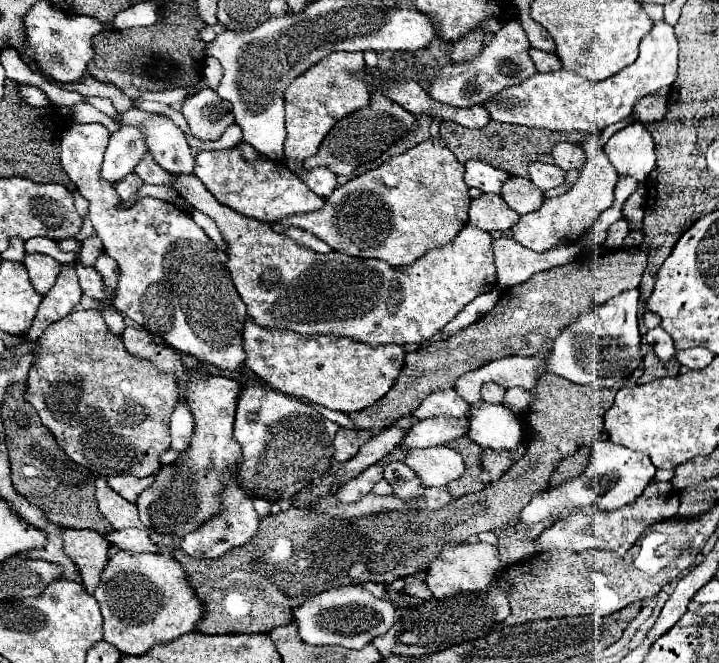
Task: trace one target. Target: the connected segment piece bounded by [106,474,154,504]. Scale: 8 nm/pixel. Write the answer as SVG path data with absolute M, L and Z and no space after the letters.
M124 474L124 476L108 476L106 482L108 482L108 486L114 492L118 492L122 498L126 498L128 502L134 504L138 500L138 494L142 490L146 490L154 482L154 478L152 476L148 476L148 478L136 478L136 476Z

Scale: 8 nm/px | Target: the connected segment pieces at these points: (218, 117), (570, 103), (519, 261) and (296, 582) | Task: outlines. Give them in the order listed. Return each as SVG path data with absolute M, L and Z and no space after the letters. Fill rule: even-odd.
M204 88L188 96L182 104L182 114L188 120L190 134L198 140L218 140L224 130L234 124L232 104L222 100L214 90Z
M656 22L654 28L640 42L638 60L634 64L630 64L628 68L624 68L622 72L618 72L616 76L612 76L612 78L606 78L602 82L592 82L592 80L586 80L584 76L576 76L576 72L570 72L566 68L556 70L556 72L546 72L546 74L534 74L532 78L524 80L522 84L498 92L484 106L488 108L492 120L498 120L498 122L520 124L520 126L530 126L530 128L580 130L580 132L600 134L606 126L616 124L616 122L624 120L626 116L630 116L634 104L642 96L646 96L646 94L650 94L650 92L654 92L662 86L670 86L676 80L676 66L678 66L678 42L676 42L674 30L666 22Z
M510 236L494 238L492 250L494 250L494 264L498 268L500 288L522 284L536 272L568 264L582 252L578 244L568 244L540 254L540 252L532 252L522 244L516 244L516 240Z
M542 374L536 388L532 390L536 400L530 404L528 410L528 422L534 430L534 436L528 444L526 454L508 470L502 474L500 480L486 484L480 492L466 494L448 506L428 512L378 512L362 518L342 520L334 518L330 514L318 514L314 510L306 508L290 508L286 512L280 512L276 516L266 516L260 520L258 532L254 538L238 548L232 548L226 552L226 556L218 560L194 560L192 556L186 556L182 550L174 550L174 558L182 564L182 568L188 574L188 582L202 600L206 614L198 622L198 632L202 634L252 634L252 632L272 632L278 626L286 626L294 620L292 612L294 608L302 606L302 602L318 592L324 592L328 588L336 588L342 584L364 584L364 582L384 582L392 584L396 578L404 578L410 574L418 574L426 570L426 566L438 556L444 544L450 542L462 542L472 534L480 534L486 530L496 530L502 524L514 520L522 508L530 502L532 494L538 490L548 488L548 478L558 466L558 462L574 456L578 448L586 446L590 448L596 440L602 440L604 436L604 412L612 406L616 390L592 390L590 386L574 384L566 378L554 376L554 374ZM418 544L428 544L418 548Z

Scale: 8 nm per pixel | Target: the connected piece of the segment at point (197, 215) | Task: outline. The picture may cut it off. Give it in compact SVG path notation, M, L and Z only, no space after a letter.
M192 210L190 216L192 216L192 220L194 220L200 228L203 228L206 236L208 236L218 246L218 248L226 251L226 243L224 242L222 234L210 216L202 214L200 210Z

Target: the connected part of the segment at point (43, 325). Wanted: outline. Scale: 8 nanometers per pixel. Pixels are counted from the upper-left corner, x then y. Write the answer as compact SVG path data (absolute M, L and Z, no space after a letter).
M75 263L62 265L62 272L52 288L52 294L46 294L43 297L42 304L38 308L36 320L32 324L32 330L28 332L26 338L36 340L42 336L42 332L52 324L64 318L74 310L74 306L80 302L82 290L78 284L78 278L75 271Z

